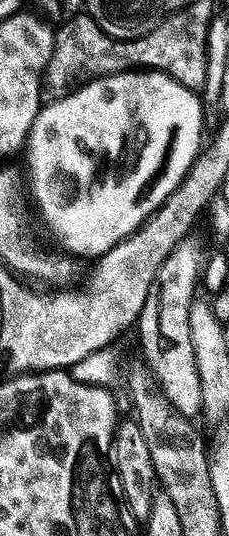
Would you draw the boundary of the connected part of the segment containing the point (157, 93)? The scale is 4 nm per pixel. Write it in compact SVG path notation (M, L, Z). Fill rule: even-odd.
M142 69L137 73L112 75L109 79L96 79L94 82L81 87L76 94L64 97L55 103L45 104L42 107L31 130L28 146L24 151L26 163L30 166L28 191L37 210L38 207L42 210L43 221L54 230L54 235L58 238L59 245L62 246L59 248L79 260L86 259L89 255L94 255L93 257L104 256L117 243L122 243L126 236L135 235L170 200L172 193L176 193L176 189L188 177L188 173L204 150L204 142L202 143L202 103L198 98L199 96L195 92L180 85L170 76L163 75L161 71Z

